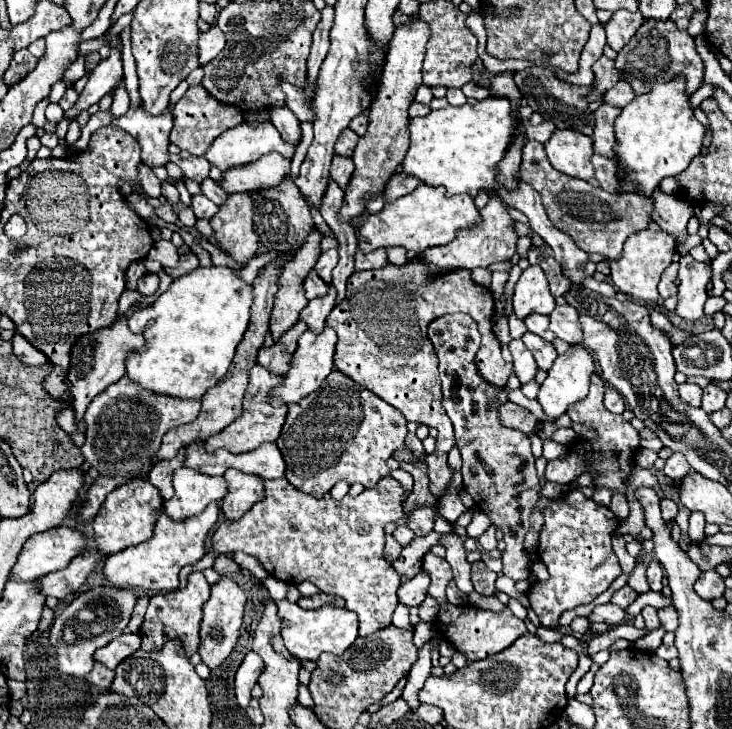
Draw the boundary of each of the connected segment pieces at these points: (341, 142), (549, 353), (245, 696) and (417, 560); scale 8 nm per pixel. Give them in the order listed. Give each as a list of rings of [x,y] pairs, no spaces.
[[[345,128],[335,144],[335,154],[341,154],[341,156],[351,156],[353,154],[353,148],[357,144],[359,136],[351,130],[351,128]]]
[[[525,332],[521,340],[523,340],[525,346],[531,350],[531,354],[533,354],[533,358],[535,358],[537,366],[543,368],[543,370],[549,370],[551,364],[555,362],[555,358],[557,358],[555,346],[553,346],[551,342],[547,342],[547,340],[543,340],[541,336],[533,334],[533,332]]]
[[[249,652],[235,674],[235,696],[241,708],[247,708],[251,700],[251,690],[261,672],[263,672],[263,660],[255,652]]]
[[[431,530],[425,536],[415,536],[415,540],[403,548],[401,556],[393,562],[393,568],[399,574],[405,574],[409,578],[413,578],[415,574],[419,574],[423,570],[423,556],[431,550],[431,546],[439,544],[443,538],[443,534]]]

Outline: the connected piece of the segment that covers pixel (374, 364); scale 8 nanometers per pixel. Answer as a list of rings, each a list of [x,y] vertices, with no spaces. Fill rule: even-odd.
[[[411,258],[403,266],[387,262],[387,266],[379,270],[353,272],[347,280],[347,300],[335,306],[327,318],[327,326],[333,328],[339,338],[333,368],[395,406],[407,420],[425,422],[439,430],[435,454],[427,456],[429,488],[435,496],[441,496],[441,488],[449,482],[447,452],[453,448],[455,438],[451,420],[443,410],[437,370],[439,360],[431,340],[427,338],[427,326],[449,312],[467,312],[479,324],[483,344],[476,354],[475,363],[485,380],[503,388],[513,374],[513,366],[507,366],[501,358],[501,344],[491,330],[493,296],[485,286],[473,282],[471,270],[459,268],[429,276],[429,264],[421,258]]]

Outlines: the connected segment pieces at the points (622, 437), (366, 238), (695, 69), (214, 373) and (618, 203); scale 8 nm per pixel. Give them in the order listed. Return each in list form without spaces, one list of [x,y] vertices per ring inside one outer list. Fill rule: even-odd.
[[[596,373],[593,374],[589,386],[589,394],[585,400],[573,404],[573,408],[569,408],[569,418],[573,422],[581,422],[581,424],[587,424],[591,428],[597,430],[597,440],[595,442],[587,442],[587,440],[579,440],[577,444],[573,444],[573,450],[575,454],[567,454],[563,460],[551,460],[547,462],[547,468],[545,468],[545,478],[549,482],[559,482],[559,484],[569,484],[573,482],[579,474],[583,472],[591,472],[591,470],[599,470],[601,476],[595,478],[595,484],[597,486],[605,486],[609,490],[625,490],[623,486],[623,480],[629,476],[629,472],[633,470],[633,454],[637,452],[639,448],[639,432],[629,424],[625,422],[621,416],[609,412],[605,406],[603,406],[603,380]]]
[[[421,184],[411,194],[397,198],[393,204],[385,204],[381,212],[371,214],[361,222],[359,248],[363,252],[371,252],[375,248],[403,246],[411,254],[419,256],[429,246],[443,246],[443,244],[453,242],[459,230],[471,230],[477,224],[481,224],[481,214],[471,194],[447,196],[445,188],[441,186],[429,188]]]
[[[645,20],[645,24],[637,30],[633,40],[625,44],[625,48],[615,58],[615,68],[621,76],[621,80],[629,82],[635,96],[647,94],[653,84],[657,82],[669,82],[675,76],[685,76],[687,80],[687,96],[691,96],[701,84],[705,66],[695,50],[693,38],[685,30],[677,30],[677,26],[671,20],[659,22],[659,20]]]
[[[211,266],[197,268],[187,276],[181,276],[171,282],[171,286],[145,310],[135,312],[129,318],[129,328],[145,336],[145,344],[137,350],[129,350],[125,356],[127,378],[155,394],[173,396],[181,400],[201,400],[201,396],[213,388],[225,374],[233,360],[235,348],[241,342],[251,308],[251,286],[235,276],[231,268]]]
[[[527,140],[523,148],[523,162],[531,162],[531,186],[537,188],[545,204],[549,220],[561,230],[573,236],[575,244],[585,252],[597,252],[605,256],[607,248],[621,248],[625,238],[645,230],[651,224],[653,200],[641,194],[609,194],[603,188],[593,188],[585,180],[573,180],[563,172],[557,172],[537,140]],[[535,180],[535,182],[533,182]]]

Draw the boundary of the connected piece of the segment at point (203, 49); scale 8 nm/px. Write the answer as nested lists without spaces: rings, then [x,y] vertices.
[[[211,26],[209,32],[199,36],[199,62],[205,66],[225,48],[225,34],[219,26]]]

